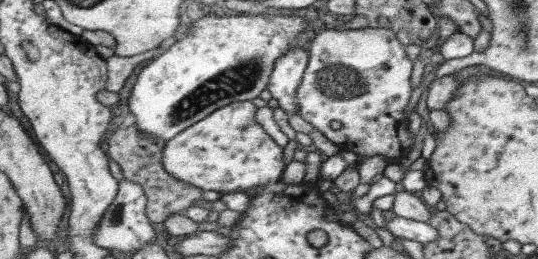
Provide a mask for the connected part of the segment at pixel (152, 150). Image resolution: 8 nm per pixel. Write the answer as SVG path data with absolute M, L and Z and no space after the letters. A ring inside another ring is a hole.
M135 124L125 129L116 128L113 132L105 148L111 158L120 164L124 177L143 185L148 199L147 214L152 222L164 223L171 215L183 213L191 205L205 205L201 200L204 189L194 187L167 172L163 164L166 141L141 133Z

